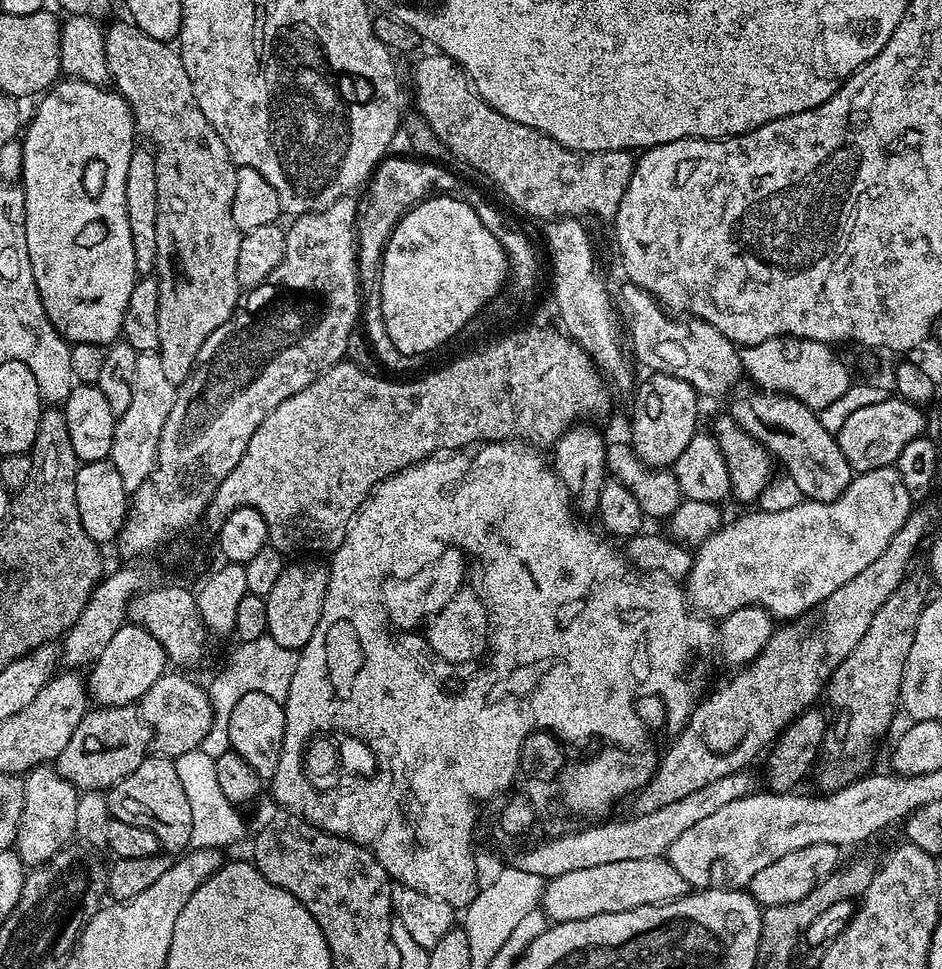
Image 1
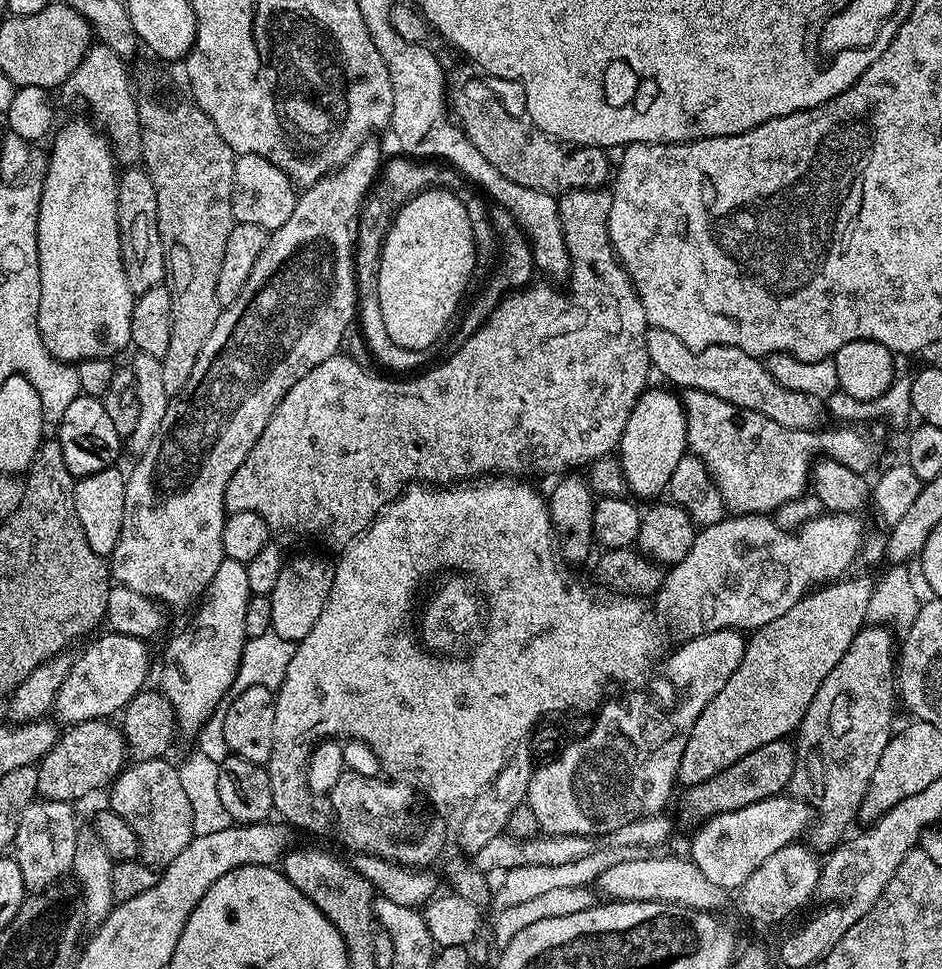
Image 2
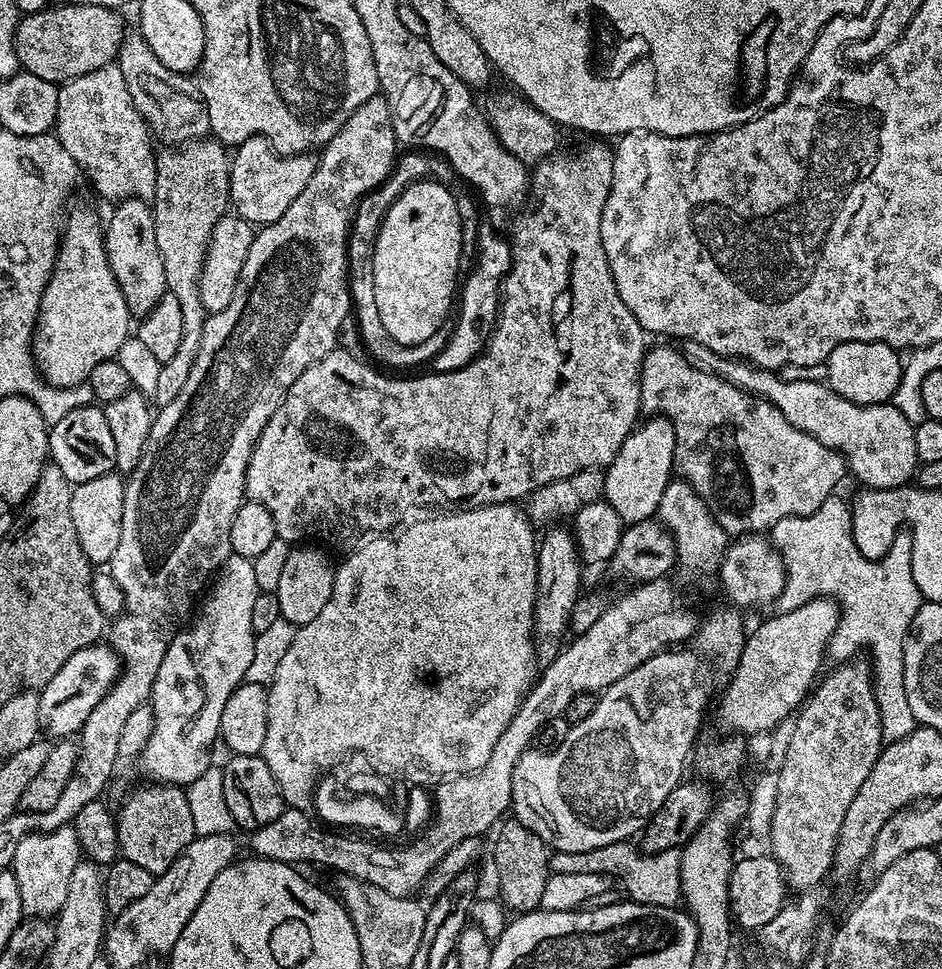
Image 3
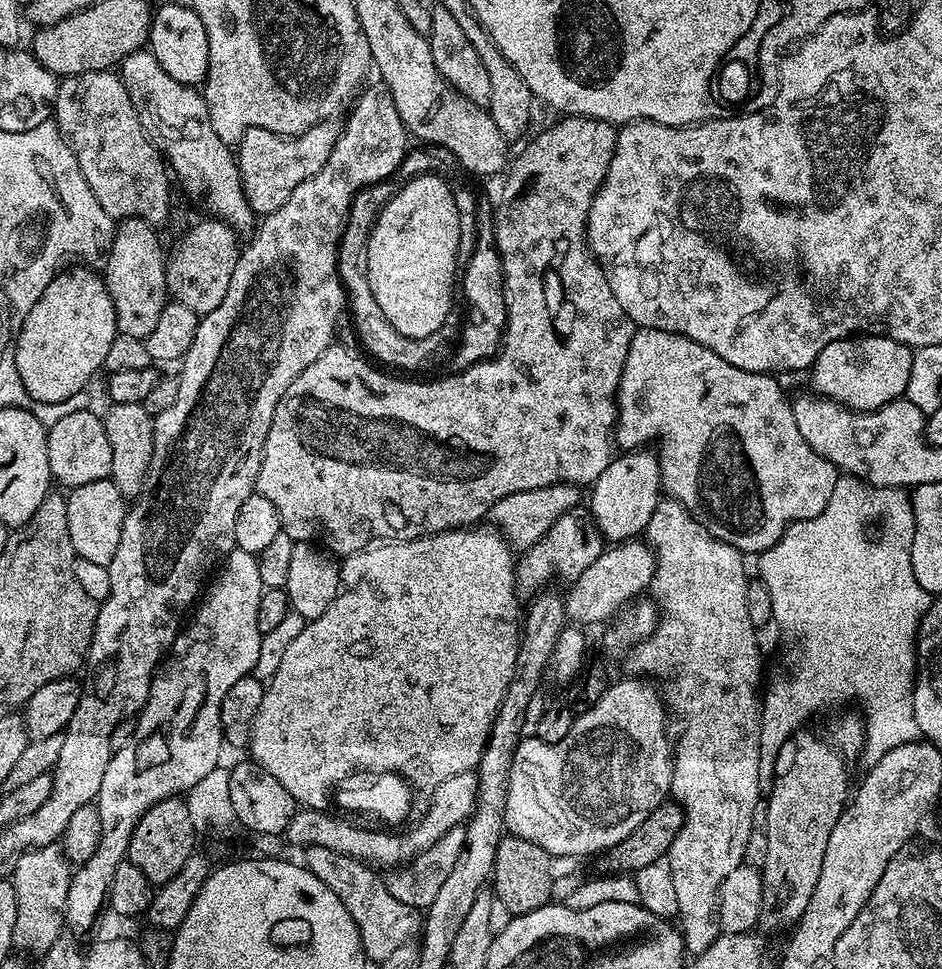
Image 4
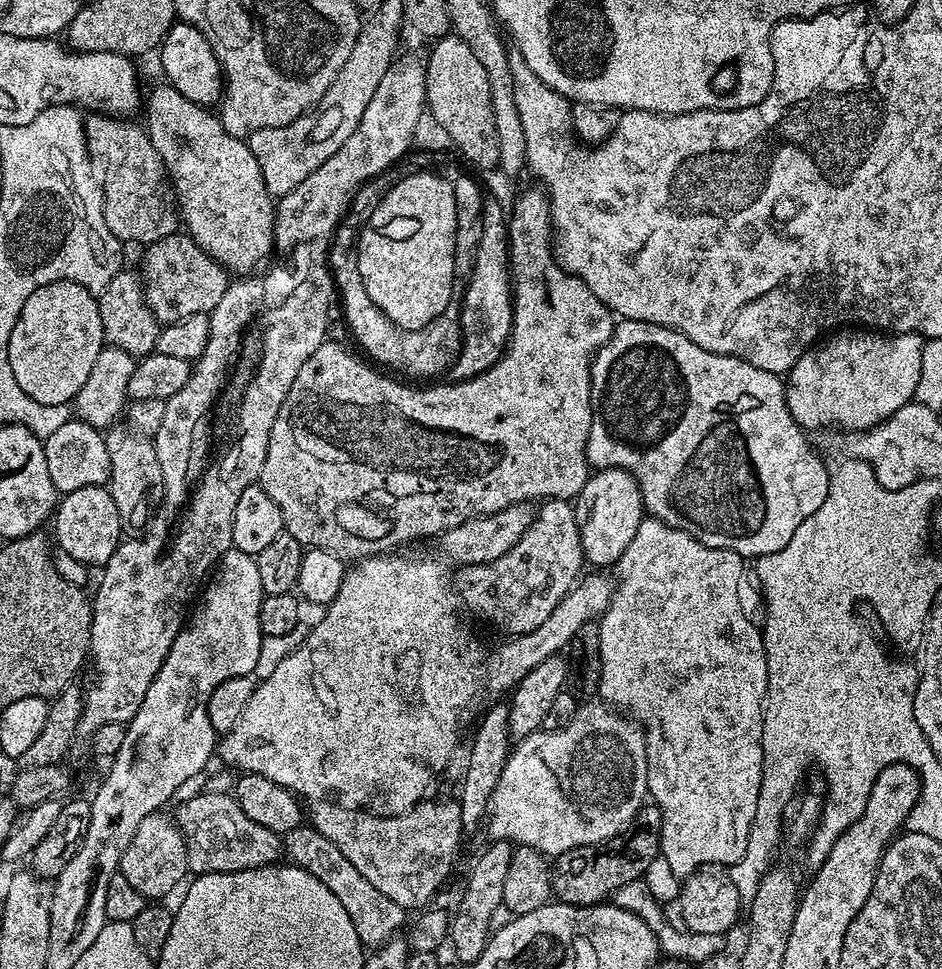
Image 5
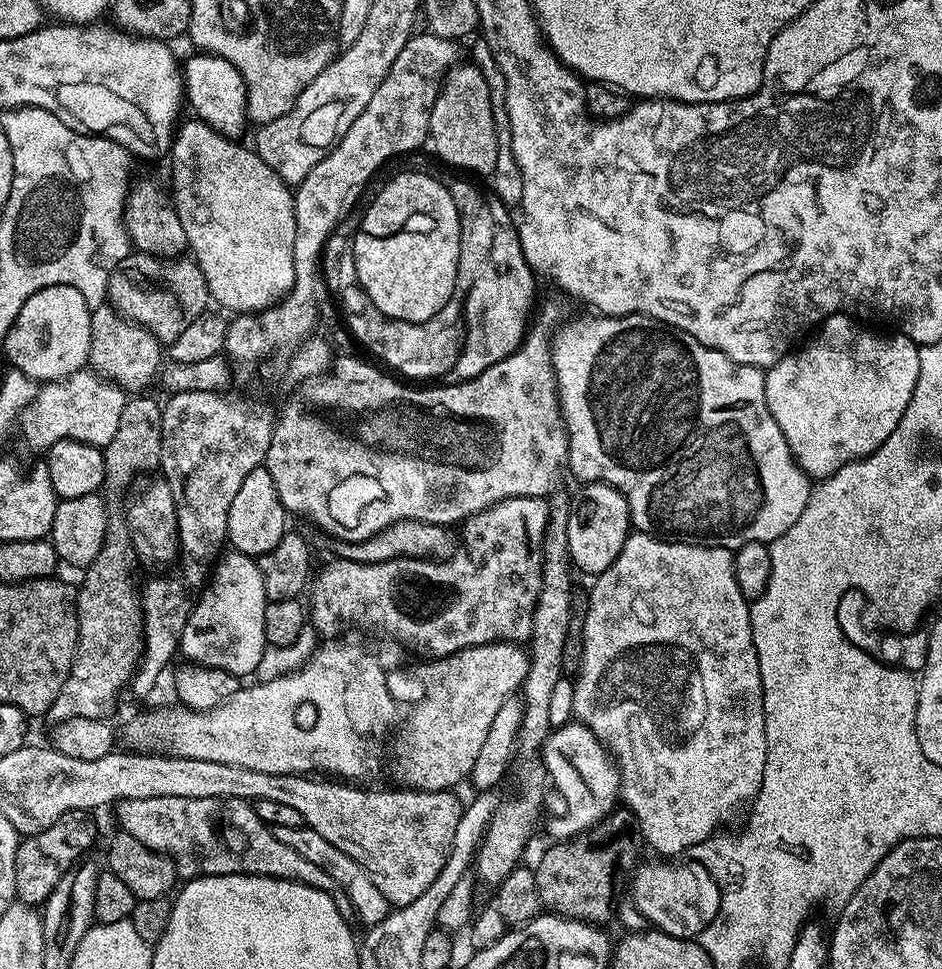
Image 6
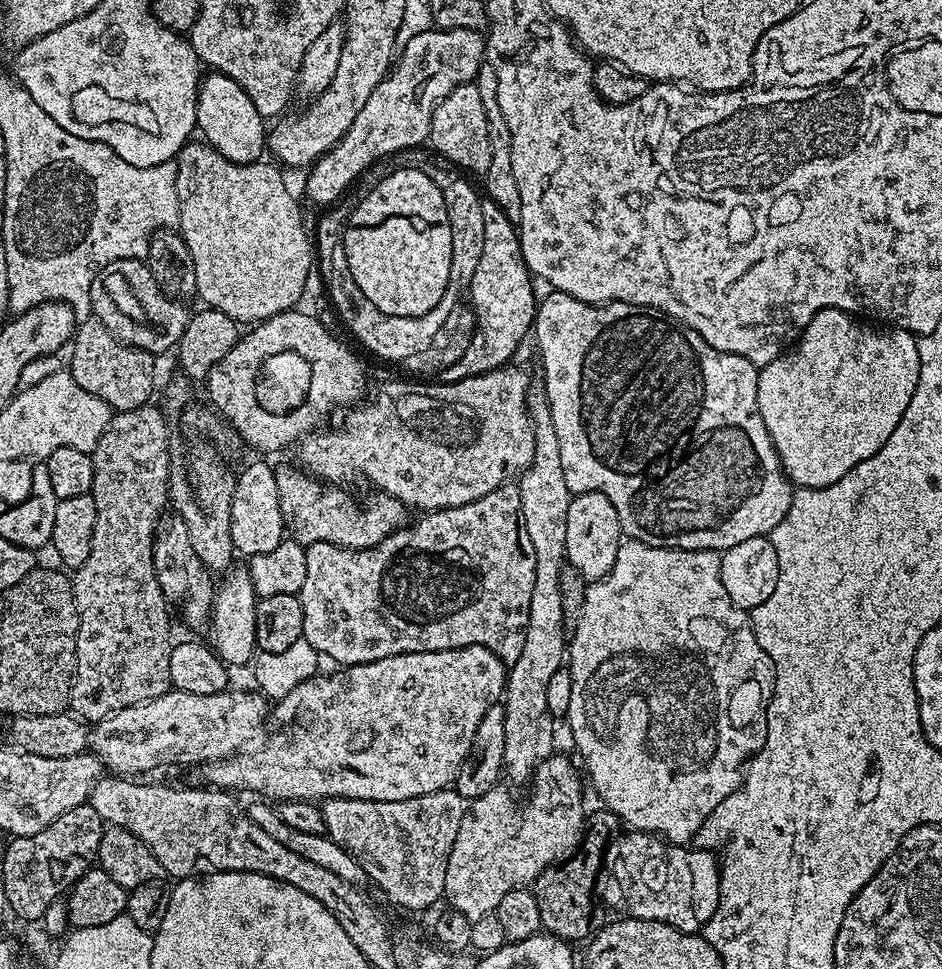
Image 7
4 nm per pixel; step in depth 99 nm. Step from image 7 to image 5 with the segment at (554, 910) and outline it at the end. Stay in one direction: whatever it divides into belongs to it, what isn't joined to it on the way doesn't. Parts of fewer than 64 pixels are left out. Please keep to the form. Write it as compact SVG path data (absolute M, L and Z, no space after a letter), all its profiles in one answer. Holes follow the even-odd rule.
M655 806L643 809L644 828L633 827L627 834L603 840L601 844L578 846L555 857L552 869L552 895L561 904L573 904L585 908L591 904L611 901L615 893L628 882L644 878L650 864L661 855L660 833L657 831L662 813Z

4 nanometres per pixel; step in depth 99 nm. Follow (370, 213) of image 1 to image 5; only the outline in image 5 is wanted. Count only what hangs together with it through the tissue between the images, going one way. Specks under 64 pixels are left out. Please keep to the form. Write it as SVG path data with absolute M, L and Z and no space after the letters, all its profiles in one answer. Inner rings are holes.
M355 214L345 216L342 223L336 227L332 245L328 248L328 271L332 273L332 282L338 293L338 308L344 311L344 320L348 323L353 338L360 343L359 351L369 361L377 365L385 364L388 368L397 368L408 376L432 376L440 371L443 373L460 353L459 303L448 304L442 315L430 321L428 327L422 330L404 332L394 326L394 322L390 322L390 318L386 318L386 314L378 310L370 294L366 294L366 286L362 286L362 274L358 274L358 229L361 224L361 217L358 218Z

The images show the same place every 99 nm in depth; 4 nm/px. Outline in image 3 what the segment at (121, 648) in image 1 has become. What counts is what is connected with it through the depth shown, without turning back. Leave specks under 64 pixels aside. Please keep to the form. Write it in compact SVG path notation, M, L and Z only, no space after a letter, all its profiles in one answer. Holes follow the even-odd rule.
M97 642L88 648L78 650L78 654L74 654L74 658L70 658L70 662L66 662L66 666L62 666L62 670L58 670L58 674L54 674L54 678L46 682L44 688L39 689L41 729L47 735L49 732L50 735L56 736L55 738L75 737L80 727L86 722L86 718L90 718L90 710L94 710L94 706L102 702L102 698L112 689L112 685L115 684L121 672L120 658L107 643Z

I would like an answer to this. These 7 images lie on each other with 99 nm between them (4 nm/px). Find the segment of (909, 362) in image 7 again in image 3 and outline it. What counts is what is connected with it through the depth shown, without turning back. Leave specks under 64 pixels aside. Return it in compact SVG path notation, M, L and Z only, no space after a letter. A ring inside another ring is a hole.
M842 342L826 361L826 383L839 396L855 404L886 404L898 390L902 356L882 342Z

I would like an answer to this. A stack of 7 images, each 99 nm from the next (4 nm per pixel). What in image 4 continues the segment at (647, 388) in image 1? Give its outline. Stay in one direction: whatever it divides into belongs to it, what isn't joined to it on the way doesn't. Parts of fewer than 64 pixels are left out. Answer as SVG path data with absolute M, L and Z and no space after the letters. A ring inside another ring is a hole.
M628 450L617 455L602 470L595 484L591 485L592 508L590 515L596 521L596 529L608 542L635 540L647 529L650 514L662 498L660 487L660 461L655 451Z

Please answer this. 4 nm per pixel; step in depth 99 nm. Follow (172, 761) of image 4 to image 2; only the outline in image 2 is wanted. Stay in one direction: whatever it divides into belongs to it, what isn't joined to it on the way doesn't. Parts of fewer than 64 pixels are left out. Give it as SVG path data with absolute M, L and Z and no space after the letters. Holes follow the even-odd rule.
M224 559L218 570L214 570L214 578L210 578L208 589L204 591L195 609L197 612L192 620L192 629L169 642L168 649L164 652L165 664L160 672L159 687L165 698L172 703L176 727L181 733L199 732L201 726L214 715L225 697L231 693L244 642L248 639L246 606L251 596L250 581L246 578L246 564Z

